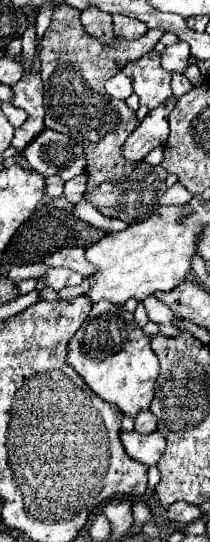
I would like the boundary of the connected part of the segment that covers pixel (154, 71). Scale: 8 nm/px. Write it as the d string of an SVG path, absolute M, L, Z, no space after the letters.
M149 51L139 61L129 63L123 73L131 77L141 105L147 105L149 109L165 103L171 95L171 73L161 69L157 51Z

